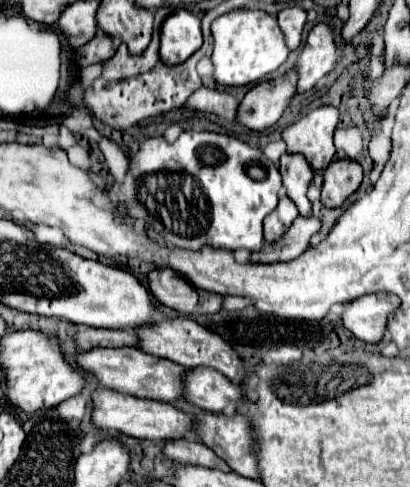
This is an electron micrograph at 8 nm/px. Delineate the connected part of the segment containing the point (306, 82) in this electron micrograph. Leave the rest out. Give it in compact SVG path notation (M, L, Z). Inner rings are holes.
M316 24L298 54L296 60L296 74L298 74L298 86L296 94L306 92L314 88L314 84L326 76L340 58L340 44L336 42L332 30L326 24Z

